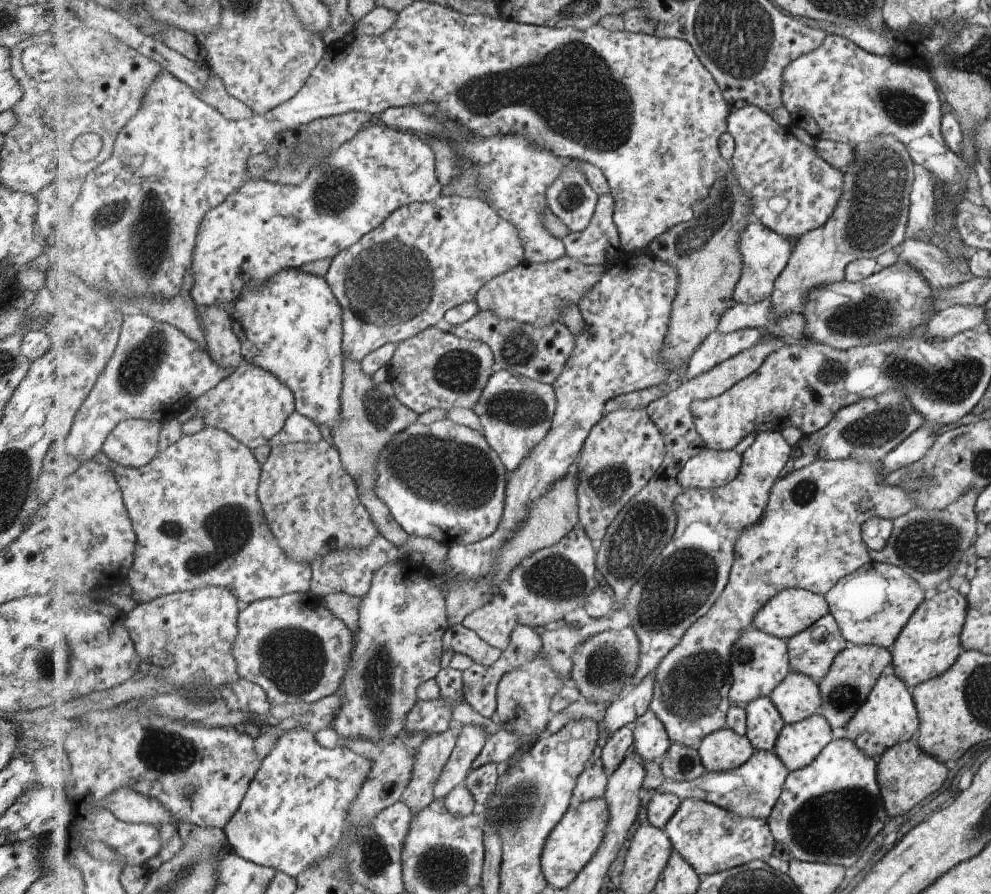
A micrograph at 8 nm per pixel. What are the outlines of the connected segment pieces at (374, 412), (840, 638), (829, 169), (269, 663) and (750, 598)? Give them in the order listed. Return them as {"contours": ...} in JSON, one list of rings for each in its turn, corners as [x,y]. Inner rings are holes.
{"contours":[[[[344,358],[344,382],[341,384],[341,422],[331,432],[332,440],[340,451],[343,466],[357,481],[362,494],[362,502],[371,514],[379,533],[392,544],[403,546],[409,540],[409,534],[399,526],[391,515],[389,506],[377,496],[377,462],[383,448],[405,428],[418,423],[420,416],[408,408],[394,392],[390,381],[375,384],[369,375],[363,372],[362,364],[357,360]]],[[[831,613],[827,614],[827,616],[823,616],[822,620],[819,620],[804,632],[788,640],[791,673],[805,674],[817,683],[821,683],[821,680],[829,674],[835,658],[850,645],[843,635],[838,621]]],[[[753,105],[734,107],[727,127],[736,141],[732,170],[753,202],[753,219],[784,238],[798,239],[831,219],[844,194],[845,174],[823,160],[816,147],[807,146],[791,128],[783,127],[772,114]]],[[[311,591],[257,600],[240,612],[239,627],[237,641],[233,644],[238,674],[240,678],[259,684],[275,707],[317,702],[340,691],[355,652],[354,632]]],[[[819,460],[801,470],[777,480],[767,510],[759,522],[747,528],[739,538],[735,564],[723,595],[714,608],[703,616],[678,646],[662,661],[657,670],[655,692],[650,710],[666,726],[672,743],[699,749],[708,735],[726,727],[731,709],[730,691],[733,687],[731,654],[735,644],[752,627],[755,614],[781,590],[806,589],[827,595],[839,580],[859,568],[871,564],[870,549],[862,538],[863,524],[871,518],[887,518],[894,522],[914,508],[911,492],[889,486],[881,474],[881,461],[877,460]]]]}

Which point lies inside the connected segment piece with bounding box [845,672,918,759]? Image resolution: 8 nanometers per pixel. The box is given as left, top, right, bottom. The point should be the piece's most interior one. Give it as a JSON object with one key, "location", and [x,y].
{"location":[889,716]}

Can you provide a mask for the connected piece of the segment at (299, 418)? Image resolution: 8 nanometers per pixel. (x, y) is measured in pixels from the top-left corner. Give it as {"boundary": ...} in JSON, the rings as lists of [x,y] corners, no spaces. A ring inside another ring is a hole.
{"boundary":[[[295,412],[294,415],[287,420],[286,427],[283,428],[283,431],[269,442],[269,446],[272,448],[277,444],[315,444],[321,442],[321,440],[323,440],[323,438],[321,438],[317,422],[313,422],[311,418]]]}

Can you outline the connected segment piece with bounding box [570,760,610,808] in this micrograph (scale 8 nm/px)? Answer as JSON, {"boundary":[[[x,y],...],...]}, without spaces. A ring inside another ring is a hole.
{"boundary":[[[601,760],[587,768],[579,776],[578,787],[575,788],[570,808],[577,808],[585,800],[604,798],[609,778],[610,773],[604,768]]]}

